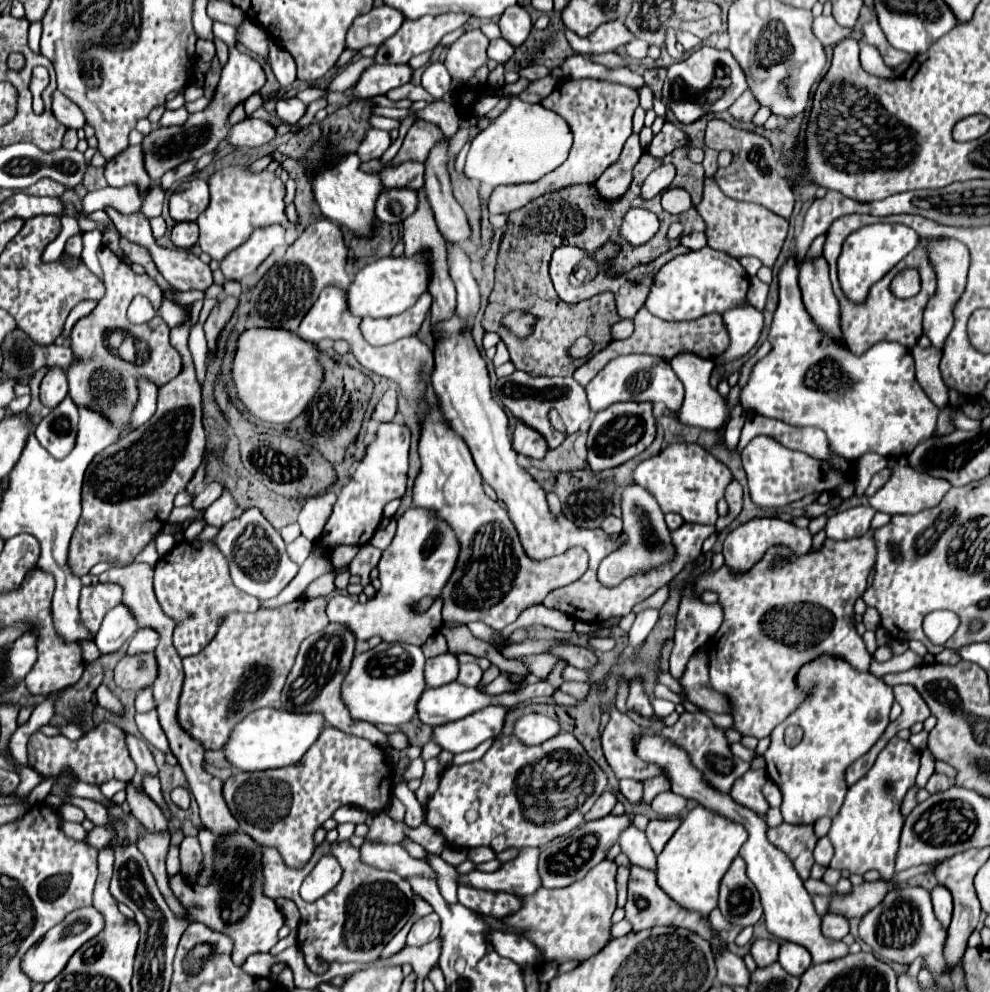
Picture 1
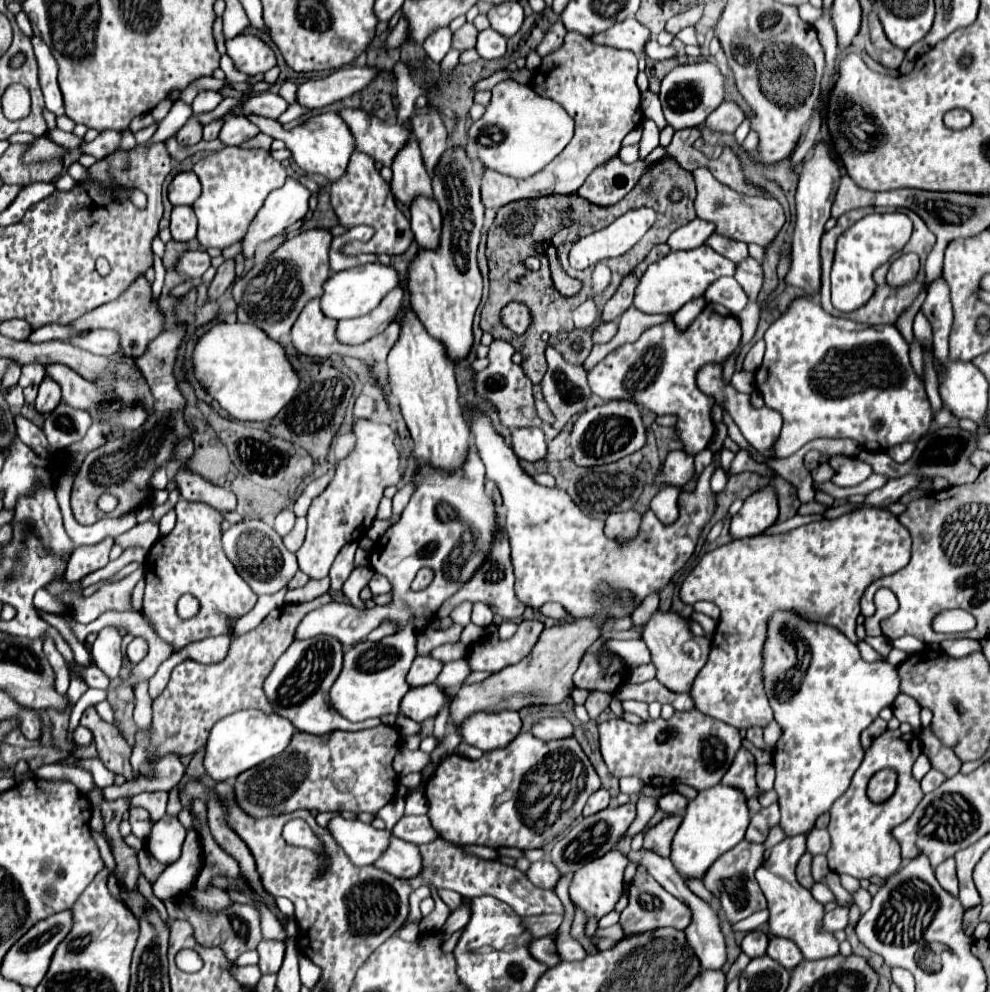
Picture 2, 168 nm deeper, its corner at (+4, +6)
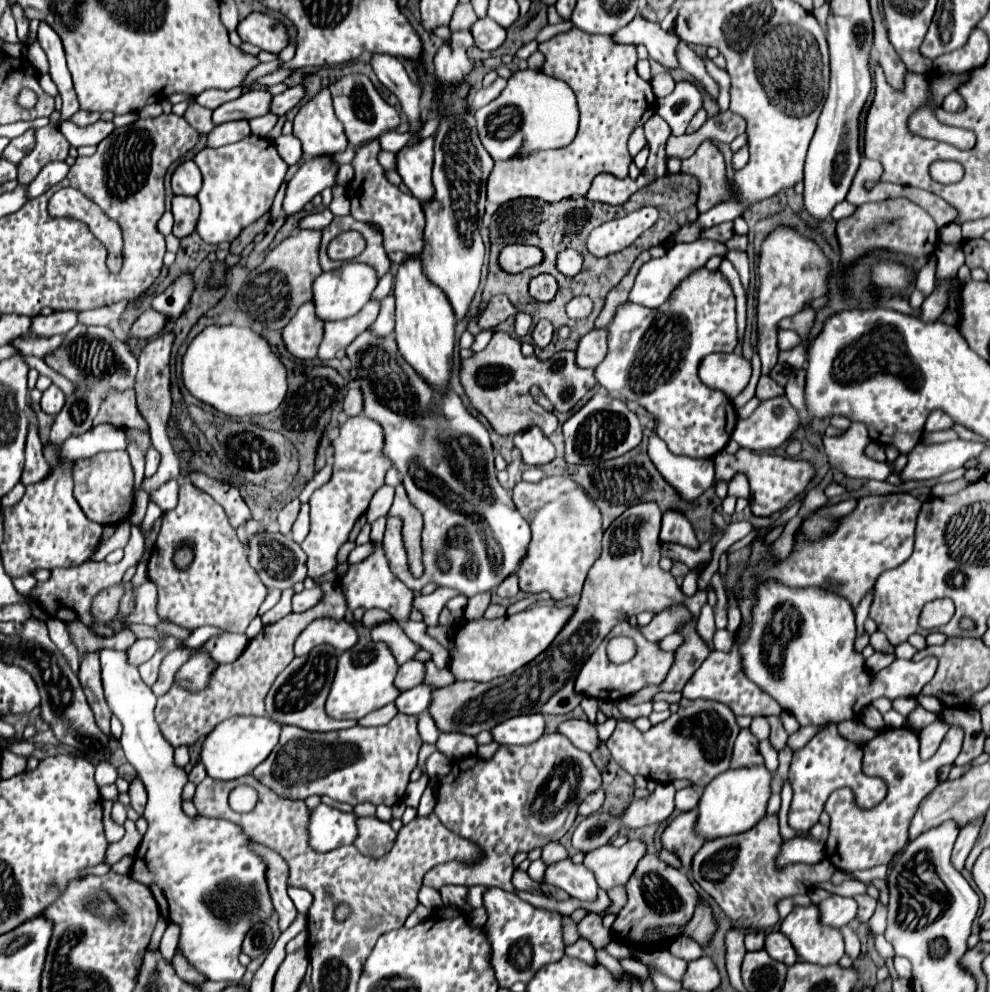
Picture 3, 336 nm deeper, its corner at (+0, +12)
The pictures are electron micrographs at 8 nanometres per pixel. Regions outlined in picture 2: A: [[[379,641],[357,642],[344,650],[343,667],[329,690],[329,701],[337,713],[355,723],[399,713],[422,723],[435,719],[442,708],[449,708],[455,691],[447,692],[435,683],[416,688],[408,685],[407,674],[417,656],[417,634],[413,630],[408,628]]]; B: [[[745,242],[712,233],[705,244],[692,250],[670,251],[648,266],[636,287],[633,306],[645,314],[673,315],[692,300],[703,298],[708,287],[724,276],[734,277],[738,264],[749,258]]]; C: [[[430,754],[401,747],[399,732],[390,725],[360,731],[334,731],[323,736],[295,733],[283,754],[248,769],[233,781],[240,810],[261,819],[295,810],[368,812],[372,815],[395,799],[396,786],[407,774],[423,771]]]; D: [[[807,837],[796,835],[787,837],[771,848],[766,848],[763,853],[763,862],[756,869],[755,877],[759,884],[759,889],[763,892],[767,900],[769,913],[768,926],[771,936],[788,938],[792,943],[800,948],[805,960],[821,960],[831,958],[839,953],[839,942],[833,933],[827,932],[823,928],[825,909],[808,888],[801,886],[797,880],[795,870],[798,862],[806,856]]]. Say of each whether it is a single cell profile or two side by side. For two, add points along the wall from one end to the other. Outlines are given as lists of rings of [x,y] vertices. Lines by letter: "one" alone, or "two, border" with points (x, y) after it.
A: two, border (411, 687), (401, 698), (399, 705), (401, 712)
B: two, border (705, 244), (708, 243), (718, 253), (737, 264)
C: two, border (401, 747), (392, 759), (392, 770), (400, 777)
D: one

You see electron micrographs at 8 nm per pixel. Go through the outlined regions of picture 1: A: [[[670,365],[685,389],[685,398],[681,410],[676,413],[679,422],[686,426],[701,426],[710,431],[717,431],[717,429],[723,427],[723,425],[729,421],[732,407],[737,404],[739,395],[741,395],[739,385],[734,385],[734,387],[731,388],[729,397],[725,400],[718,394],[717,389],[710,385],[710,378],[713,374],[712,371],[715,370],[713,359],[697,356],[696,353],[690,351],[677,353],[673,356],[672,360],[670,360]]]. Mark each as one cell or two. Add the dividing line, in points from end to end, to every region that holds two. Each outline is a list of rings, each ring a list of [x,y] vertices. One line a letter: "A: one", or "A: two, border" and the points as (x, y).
A: one

